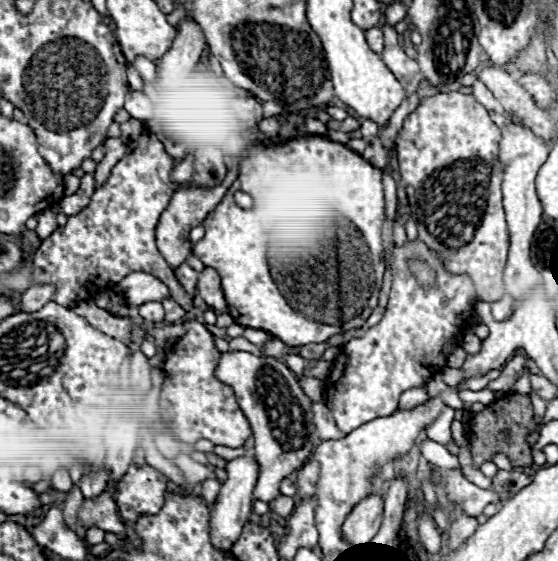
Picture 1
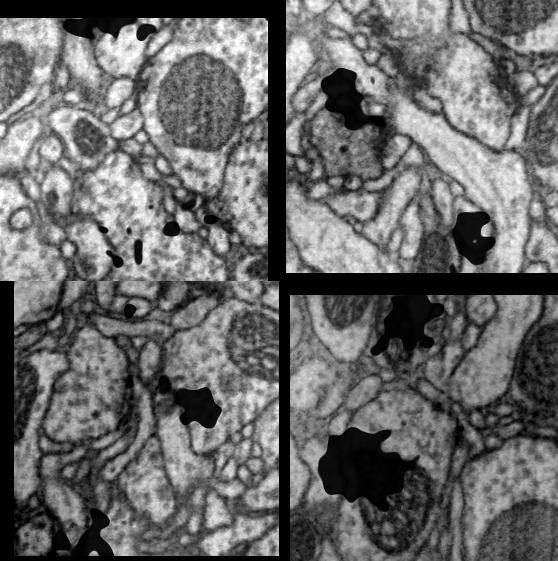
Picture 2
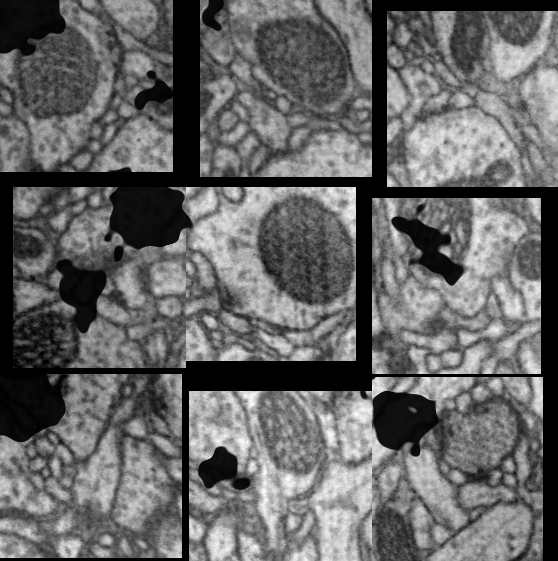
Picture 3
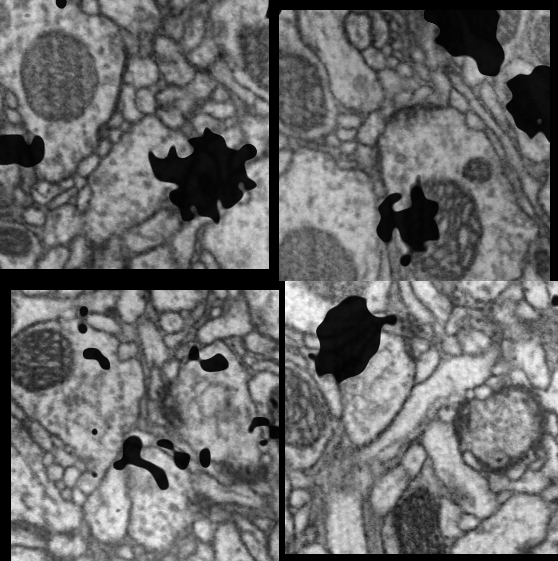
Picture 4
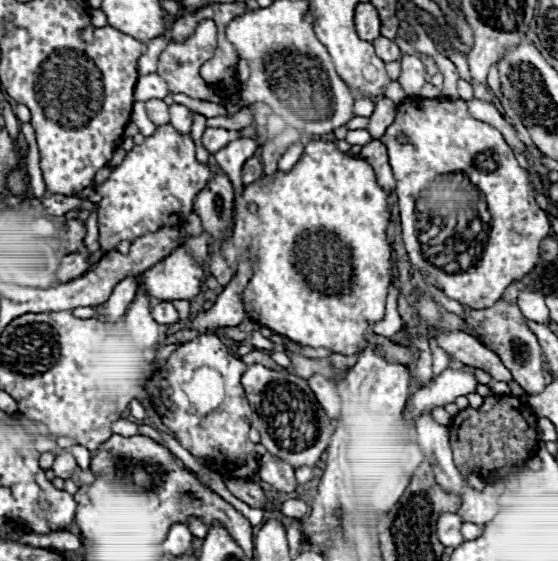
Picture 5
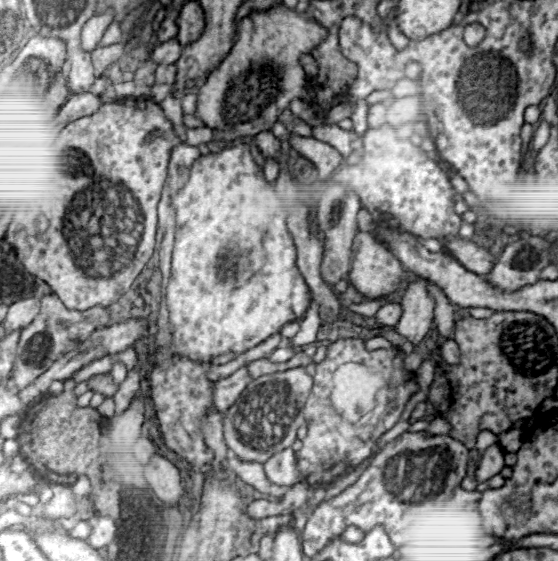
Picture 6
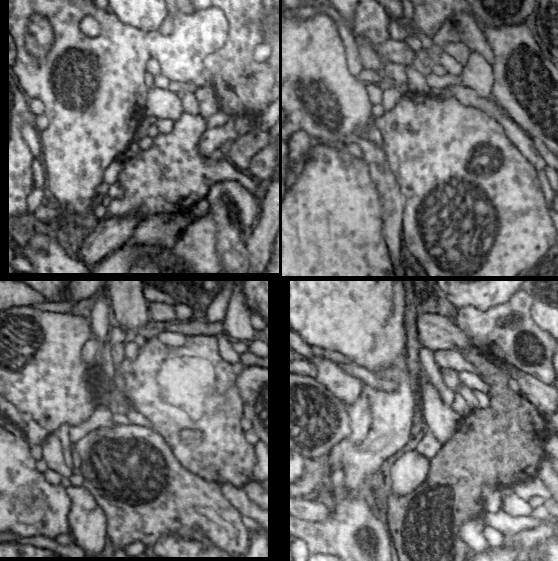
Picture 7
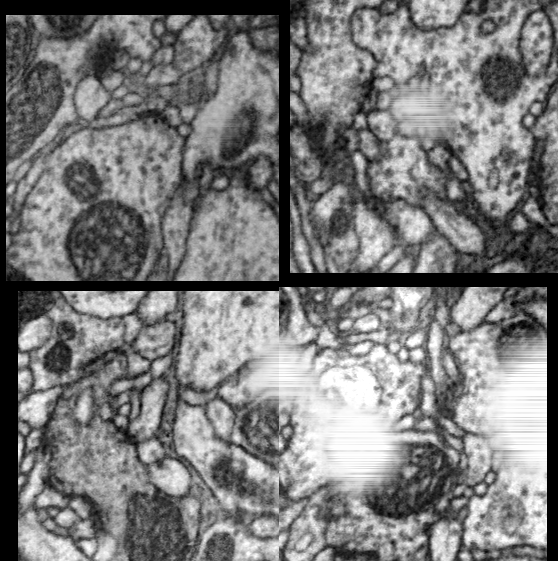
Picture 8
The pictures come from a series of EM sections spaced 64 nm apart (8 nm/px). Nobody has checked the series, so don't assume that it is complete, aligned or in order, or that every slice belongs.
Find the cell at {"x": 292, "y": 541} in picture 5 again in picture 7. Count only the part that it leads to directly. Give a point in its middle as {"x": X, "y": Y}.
{"x": 299, "y": 550}

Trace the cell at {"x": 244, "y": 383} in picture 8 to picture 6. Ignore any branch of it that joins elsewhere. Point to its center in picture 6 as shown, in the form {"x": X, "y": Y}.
{"x": 227, "y": 391}

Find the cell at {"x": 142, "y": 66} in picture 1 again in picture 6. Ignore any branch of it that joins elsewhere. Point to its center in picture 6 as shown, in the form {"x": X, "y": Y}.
{"x": 405, "y": 88}

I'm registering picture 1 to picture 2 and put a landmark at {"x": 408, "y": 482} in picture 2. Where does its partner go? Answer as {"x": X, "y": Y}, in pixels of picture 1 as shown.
{"x": 439, "y": 187}

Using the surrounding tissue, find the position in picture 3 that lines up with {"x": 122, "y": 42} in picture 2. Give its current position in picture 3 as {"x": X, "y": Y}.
{"x": 132, "y": 8}

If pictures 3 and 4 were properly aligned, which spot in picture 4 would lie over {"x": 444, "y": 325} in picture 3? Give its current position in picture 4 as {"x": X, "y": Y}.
{"x": 467, "y": 307}

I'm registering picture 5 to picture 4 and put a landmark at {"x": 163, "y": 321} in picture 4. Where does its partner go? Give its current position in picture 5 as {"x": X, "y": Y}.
{"x": 153, "y": 312}

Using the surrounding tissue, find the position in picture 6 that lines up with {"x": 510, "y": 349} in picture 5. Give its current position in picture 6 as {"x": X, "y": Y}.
{"x": 47, "y": 349}

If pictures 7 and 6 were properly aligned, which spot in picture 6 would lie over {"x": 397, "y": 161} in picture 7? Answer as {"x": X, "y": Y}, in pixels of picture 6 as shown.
{"x": 163, "y": 166}

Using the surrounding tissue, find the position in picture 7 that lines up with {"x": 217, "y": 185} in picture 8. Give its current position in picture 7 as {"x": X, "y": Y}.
{"x": 349, "y": 166}

